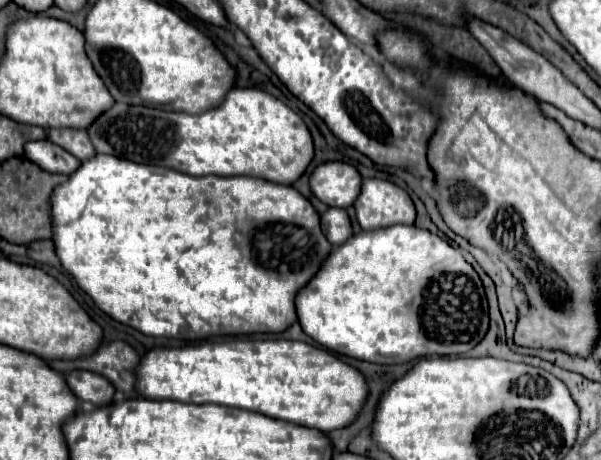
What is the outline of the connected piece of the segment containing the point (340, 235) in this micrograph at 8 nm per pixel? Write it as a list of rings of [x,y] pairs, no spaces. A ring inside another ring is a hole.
[[[330,208],[328,212],[324,212],[322,214],[322,232],[326,234],[326,238],[330,240],[332,246],[346,242],[346,238],[350,238],[350,234],[352,234],[352,222],[350,222],[346,210]]]

